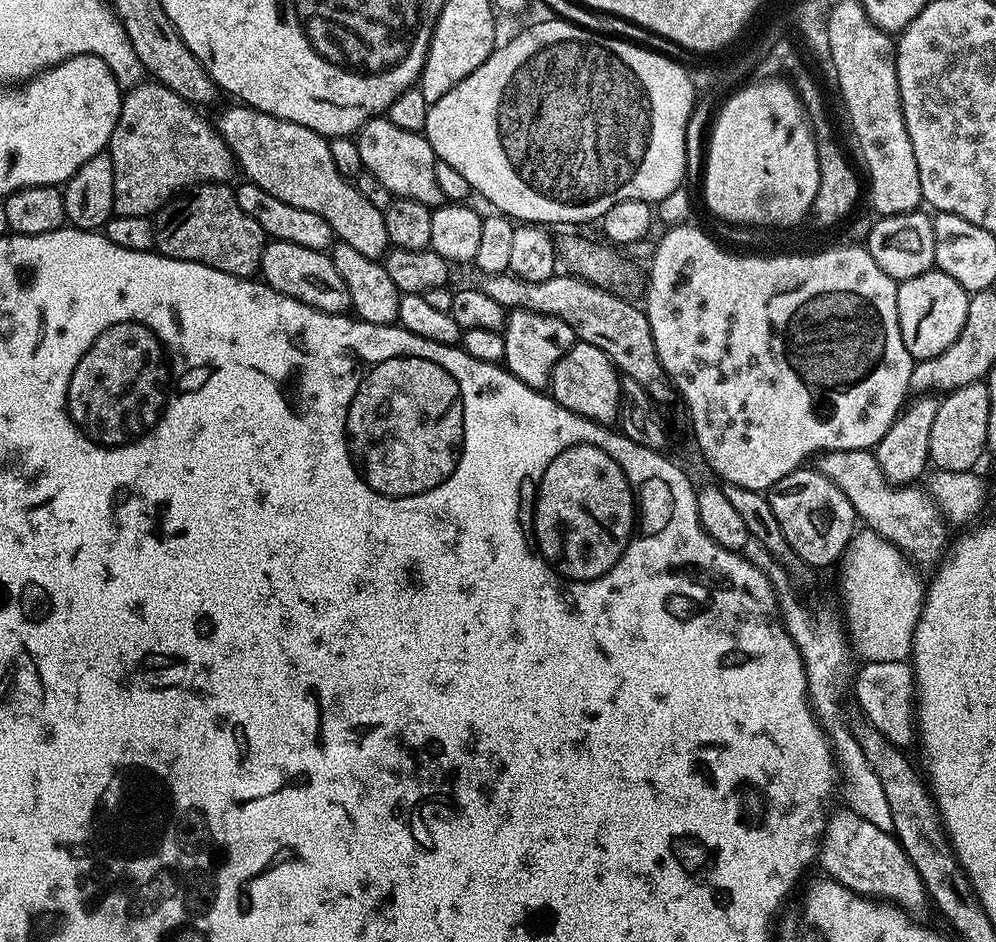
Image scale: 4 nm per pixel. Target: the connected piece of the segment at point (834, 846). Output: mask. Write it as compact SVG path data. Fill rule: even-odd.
M840 806L837 812L829 814L818 848L824 851L820 864L828 871L825 873L847 888L861 894L877 894L898 906L909 906L926 898L920 872L915 870L896 836L874 826L874 822L866 822L853 808Z

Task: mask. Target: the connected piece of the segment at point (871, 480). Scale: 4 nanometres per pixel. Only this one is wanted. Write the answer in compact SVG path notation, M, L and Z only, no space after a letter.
M869 449L834 451L840 456L840 480L835 480L836 476L828 477L842 490L854 506L857 517L867 527L877 531L912 558L928 556L936 551L939 553L945 547L948 540L944 530L945 523L940 521L937 509L926 499L923 491L918 492L914 486L896 487L888 484L875 455Z

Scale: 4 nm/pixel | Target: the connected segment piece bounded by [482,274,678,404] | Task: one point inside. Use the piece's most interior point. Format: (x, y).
(598, 317)

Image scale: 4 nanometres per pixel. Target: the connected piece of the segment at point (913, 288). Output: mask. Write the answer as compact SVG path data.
M929 270L909 280L899 281L896 285L898 298L898 326L902 330L902 342L912 355L913 361L929 360L942 354L962 334L962 326L968 317L968 301L970 294L954 278L939 270Z

